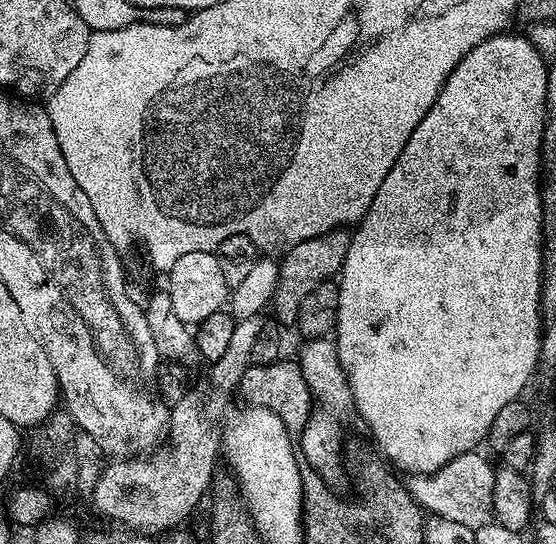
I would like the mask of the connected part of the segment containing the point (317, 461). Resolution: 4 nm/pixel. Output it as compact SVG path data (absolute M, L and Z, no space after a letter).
M331 338L310 339L303 345L298 366L306 385L312 390L316 408L298 436L298 451L303 462L308 462L315 474L321 475L325 481L332 481L340 463L340 423L354 419L356 407L352 403L348 378L338 361L335 342Z

